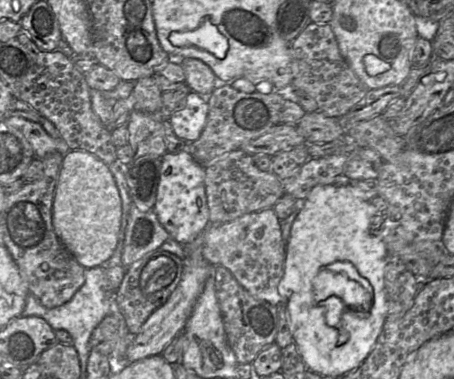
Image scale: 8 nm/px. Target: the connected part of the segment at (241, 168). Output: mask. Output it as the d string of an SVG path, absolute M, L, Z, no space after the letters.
M241 149L224 154L205 167L205 191L209 225L221 225L245 214L272 208L285 194L283 181L273 172L260 170L253 156Z

